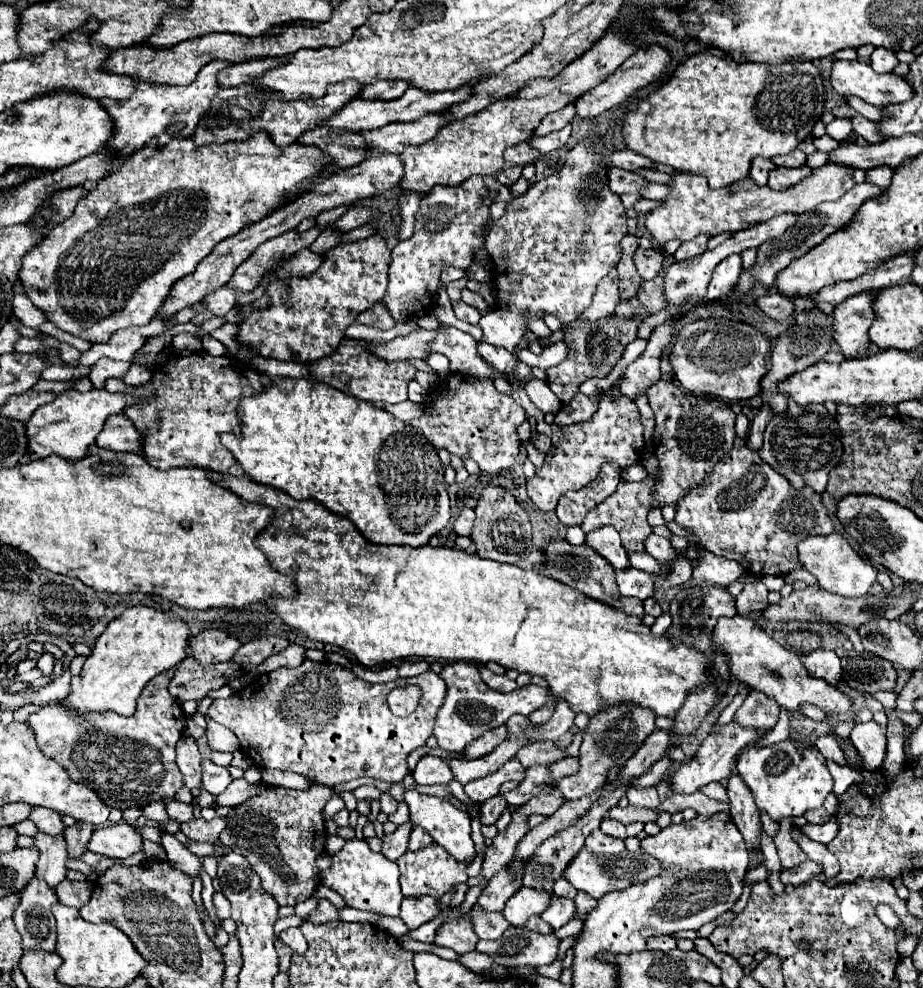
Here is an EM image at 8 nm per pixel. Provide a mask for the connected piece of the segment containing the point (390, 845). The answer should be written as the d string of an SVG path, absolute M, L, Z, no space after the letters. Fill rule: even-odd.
M402 824L396 828L394 834L388 834L382 838L382 854L396 862L406 850L408 850L408 836L410 836L412 824Z

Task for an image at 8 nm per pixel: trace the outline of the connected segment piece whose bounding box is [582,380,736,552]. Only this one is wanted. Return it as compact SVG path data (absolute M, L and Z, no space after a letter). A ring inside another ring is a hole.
M660 380L646 390L650 406L656 416L654 430L654 454L660 460L660 480L648 476L644 482L620 482L616 492L600 502L582 522L582 530L590 532L600 526L614 526L622 538L626 552L644 550L642 540L652 532L646 514L652 508L652 502L658 500L660 508L666 504L676 504L690 488L698 486L704 476L712 470L716 462L724 458L734 446L736 414L730 410L730 404L718 398L692 396L674 386L672 382Z

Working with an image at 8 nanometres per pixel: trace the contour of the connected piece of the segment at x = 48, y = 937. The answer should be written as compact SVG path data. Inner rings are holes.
M36 876L22 888L20 904L14 912L14 922L22 934L24 950L42 948L54 952L56 946L56 922L50 912L50 906L58 902L56 892Z

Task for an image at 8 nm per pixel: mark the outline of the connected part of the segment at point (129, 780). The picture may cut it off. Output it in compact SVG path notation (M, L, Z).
M158 674L146 688L142 690L138 698L136 714L130 718L118 716L116 712L88 712L82 716L72 716L70 708L62 702L46 704L40 708L40 712L32 714L28 718L28 726L36 732L38 746L48 758L54 758L60 762L64 770L68 770L70 778L74 782L82 782L88 788L92 788L110 808L144 808L154 800L174 800L174 794L184 786L182 774L176 764L176 742L182 738L186 728L186 716L168 692L170 678L166 674Z

